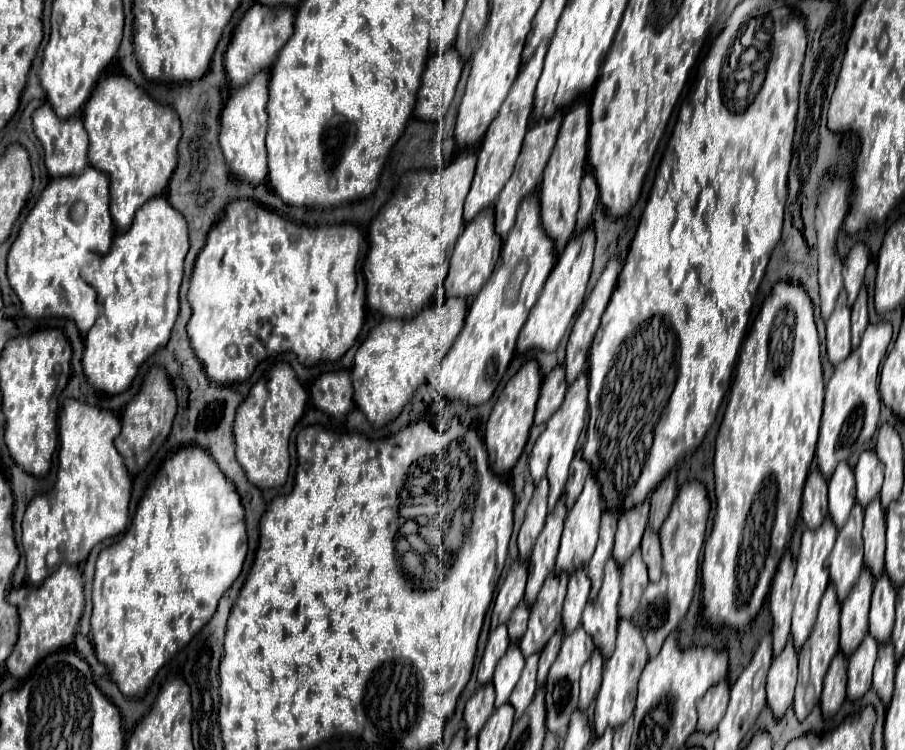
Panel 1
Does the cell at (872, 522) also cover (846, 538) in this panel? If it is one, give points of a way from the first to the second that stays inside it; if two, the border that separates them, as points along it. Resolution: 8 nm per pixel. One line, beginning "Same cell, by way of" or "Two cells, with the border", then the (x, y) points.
Two cells, with the border (864, 508), (862, 528), (862, 538), (864, 543), (864, 566)

